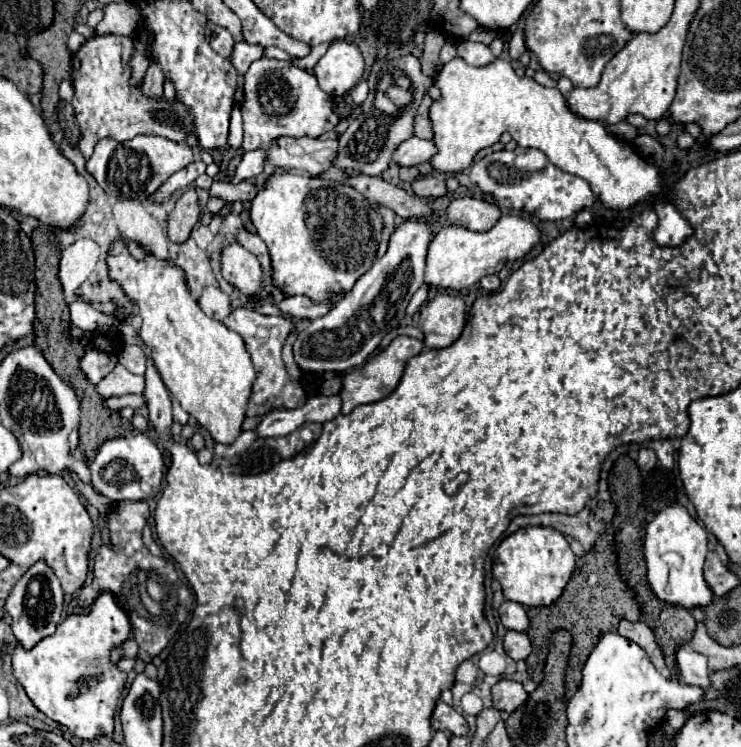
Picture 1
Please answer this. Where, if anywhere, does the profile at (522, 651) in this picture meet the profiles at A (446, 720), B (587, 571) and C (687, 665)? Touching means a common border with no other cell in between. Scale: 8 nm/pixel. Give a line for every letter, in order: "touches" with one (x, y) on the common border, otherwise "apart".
A: apart
B: touches (530, 645)
C: apart

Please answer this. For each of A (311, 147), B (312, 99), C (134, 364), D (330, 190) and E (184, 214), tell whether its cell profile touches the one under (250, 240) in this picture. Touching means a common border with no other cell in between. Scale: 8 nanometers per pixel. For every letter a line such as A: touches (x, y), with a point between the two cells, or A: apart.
A: apart
B: apart
C: apart
D: touches (267, 250)
E: apart

